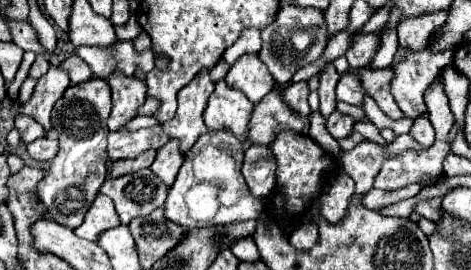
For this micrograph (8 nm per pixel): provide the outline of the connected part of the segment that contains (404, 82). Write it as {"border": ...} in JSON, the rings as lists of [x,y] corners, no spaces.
{"border":[[[428,49],[408,53],[406,59],[394,67],[392,79],[392,95],[408,119],[418,119],[426,115],[424,91],[430,87],[432,81],[440,75],[440,67],[452,63],[454,51],[448,49],[444,53],[430,53]]]}

